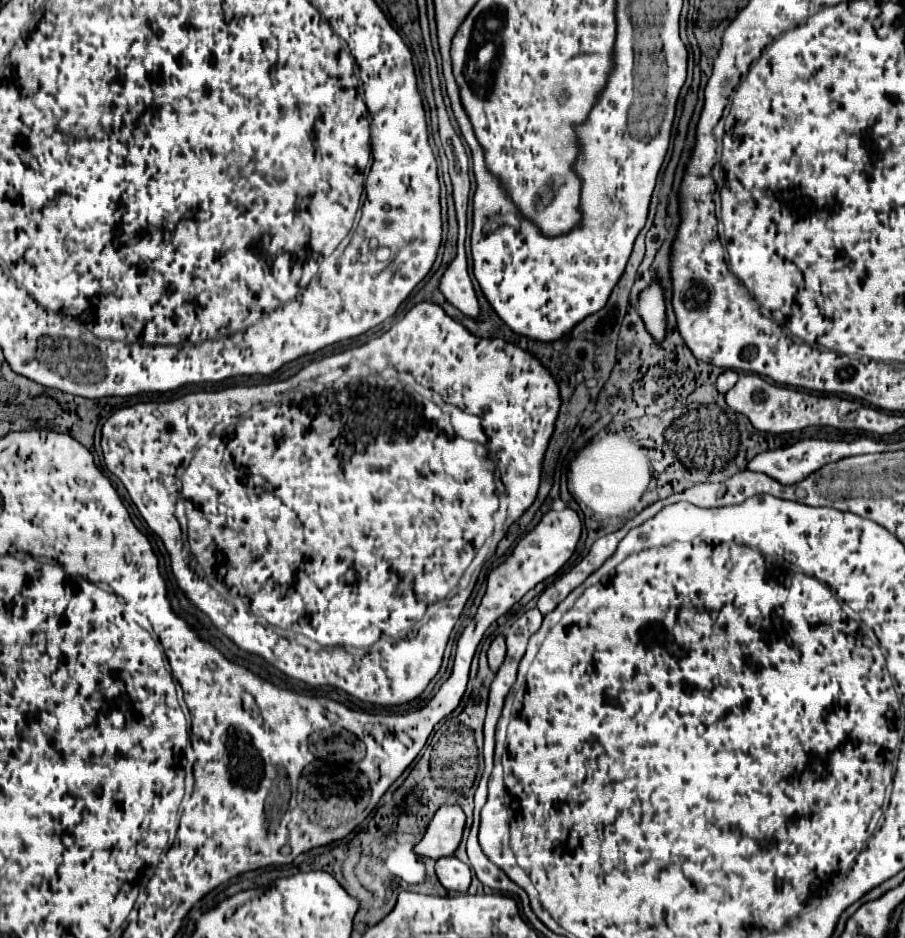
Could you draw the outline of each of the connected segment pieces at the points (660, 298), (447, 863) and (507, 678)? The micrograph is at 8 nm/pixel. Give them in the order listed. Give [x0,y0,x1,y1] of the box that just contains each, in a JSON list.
[[638,273,666,343],[436,855,470,891],[484,665,518,737]]

